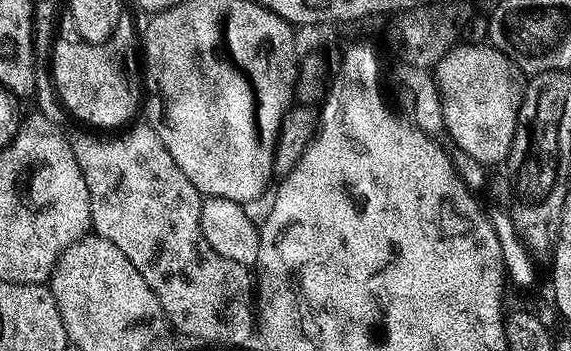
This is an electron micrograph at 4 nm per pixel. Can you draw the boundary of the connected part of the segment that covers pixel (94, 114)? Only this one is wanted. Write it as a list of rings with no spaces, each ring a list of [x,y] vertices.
[[[129,16],[119,17],[115,33],[104,44],[59,38],[51,50],[51,79],[60,104],[70,115],[72,112],[95,128],[122,129],[122,124],[141,108],[141,76],[135,73],[137,32],[135,36],[135,24]]]

